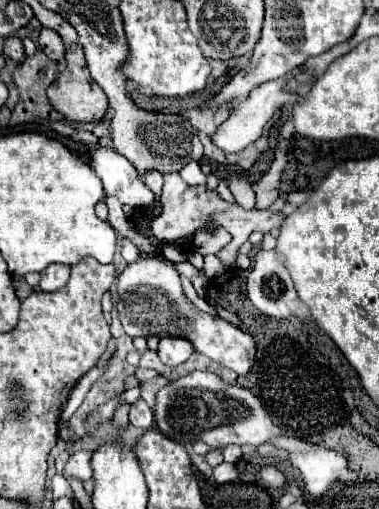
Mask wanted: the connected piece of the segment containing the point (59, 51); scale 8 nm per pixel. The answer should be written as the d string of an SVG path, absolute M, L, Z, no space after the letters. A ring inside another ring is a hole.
M42 27L40 29L40 37L38 37L38 43L40 43L40 49L52 59L52 61L62 61L64 59L64 43L62 43L62 37L54 31L54 29L48 29L48 27Z

